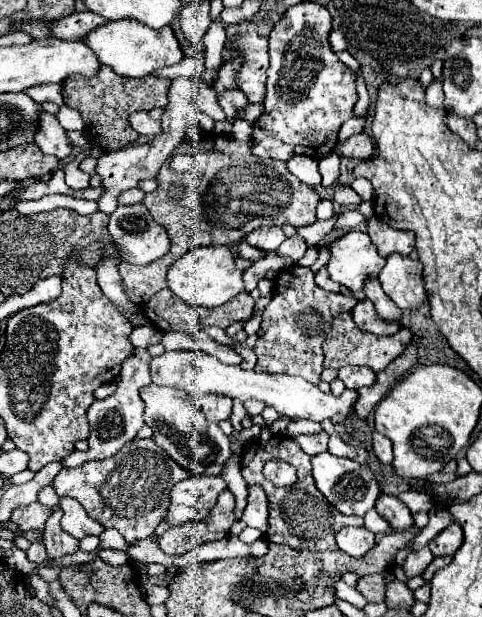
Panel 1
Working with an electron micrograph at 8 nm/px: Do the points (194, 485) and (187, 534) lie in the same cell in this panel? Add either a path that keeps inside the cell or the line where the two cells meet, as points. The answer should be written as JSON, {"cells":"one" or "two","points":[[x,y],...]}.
{"cells":"two","points":[[167,527],[174,528],[182,526],[187,522],[203,521],[216,506],[219,494],[228,489]]}

